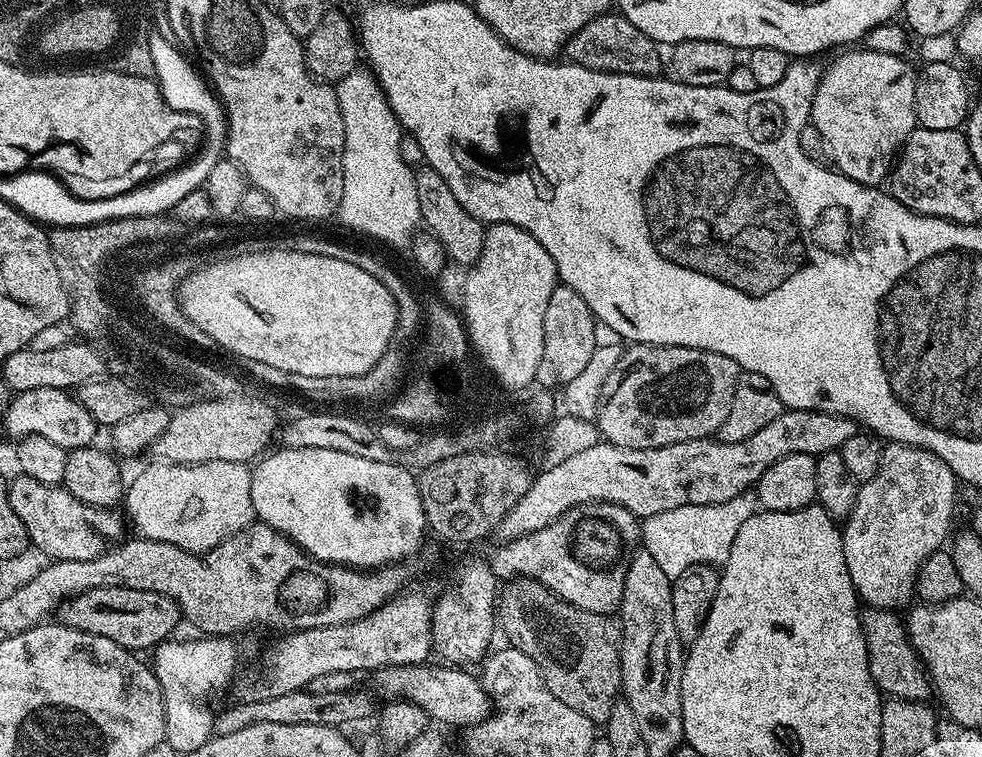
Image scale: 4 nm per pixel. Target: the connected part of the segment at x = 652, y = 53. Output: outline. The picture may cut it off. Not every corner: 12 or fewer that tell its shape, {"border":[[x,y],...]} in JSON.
{"border":[[609,10],[564,45],[571,63],[659,76],[662,52]]}

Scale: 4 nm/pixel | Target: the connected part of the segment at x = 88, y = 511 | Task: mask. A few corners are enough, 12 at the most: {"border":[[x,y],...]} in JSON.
{"border":[[16,474],[14,514],[49,561],[98,558],[125,539],[119,511]]}

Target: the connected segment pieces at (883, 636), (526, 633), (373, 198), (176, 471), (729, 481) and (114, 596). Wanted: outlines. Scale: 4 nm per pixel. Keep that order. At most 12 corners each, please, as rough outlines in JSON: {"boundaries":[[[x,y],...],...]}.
{"boundaries":[[[861,607],[870,674],[885,697],[934,692],[901,617]],[[518,576],[505,641],[558,702],[608,721],[622,689],[605,617]],[[371,71],[344,109],[338,220],[407,249],[422,221],[402,129]],[[248,464],[131,477],[137,537],[203,554],[253,523]],[[785,410],[742,442],[597,442],[541,471],[501,541],[579,504],[637,518],[730,502],[855,420]],[[99,588],[58,620],[129,650],[155,649],[182,624],[166,594]]]}

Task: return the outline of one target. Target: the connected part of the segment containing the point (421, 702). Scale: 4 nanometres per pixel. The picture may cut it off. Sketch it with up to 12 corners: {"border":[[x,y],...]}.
{"border":[[460,666],[378,668],[371,687],[429,721],[467,730],[492,712]]}

